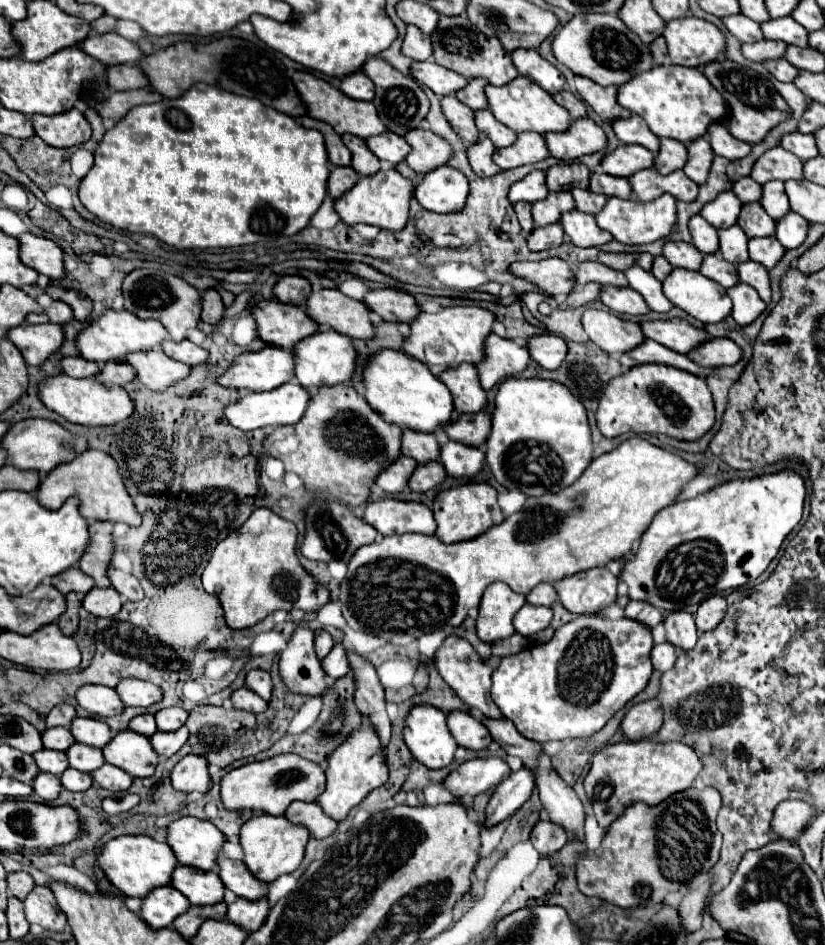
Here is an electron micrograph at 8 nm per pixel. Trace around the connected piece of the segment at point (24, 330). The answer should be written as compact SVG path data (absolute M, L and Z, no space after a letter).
M23 324L9 332L9 340L21 350L27 366L43 366L51 354L55 354L65 336L59 324Z

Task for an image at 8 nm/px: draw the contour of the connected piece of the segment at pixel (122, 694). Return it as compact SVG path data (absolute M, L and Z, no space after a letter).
M123 678L115 690L119 692L119 698L123 700L123 706L151 706L153 702L161 700L161 690L151 684L151 682L143 682L137 678Z

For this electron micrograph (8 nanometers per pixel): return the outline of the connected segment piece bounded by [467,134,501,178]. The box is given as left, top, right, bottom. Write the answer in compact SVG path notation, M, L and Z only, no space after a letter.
M479 136L479 140L475 144L471 144L467 148L467 158L469 158L469 164L473 168L473 172L481 178L485 176L493 176L497 172L501 172L497 168L497 164L491 160L491 154L495 152L495 146L491 140L487 140L487 136Z

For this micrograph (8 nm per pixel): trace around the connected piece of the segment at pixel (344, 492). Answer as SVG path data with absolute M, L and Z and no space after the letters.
M339 384L313 390L303 420L293 426L277 428L265 438L263 446L273 458L285 464L285 472L295 472L303 480L307 492L331 494L349 506L359 506L369 500L375 476L401 456L401 438L403 454L417 464L429 464L439 458L435 434L403 432L403 428L387 424L353 386Z

